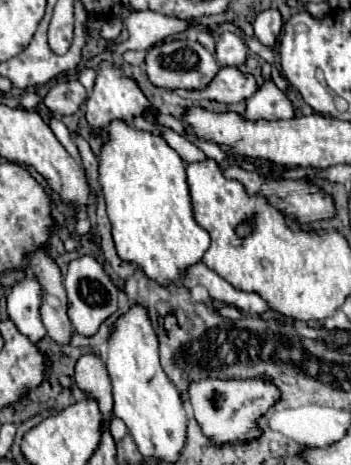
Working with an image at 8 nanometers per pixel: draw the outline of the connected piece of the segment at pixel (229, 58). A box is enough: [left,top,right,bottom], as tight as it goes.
[217,32,247,66]

